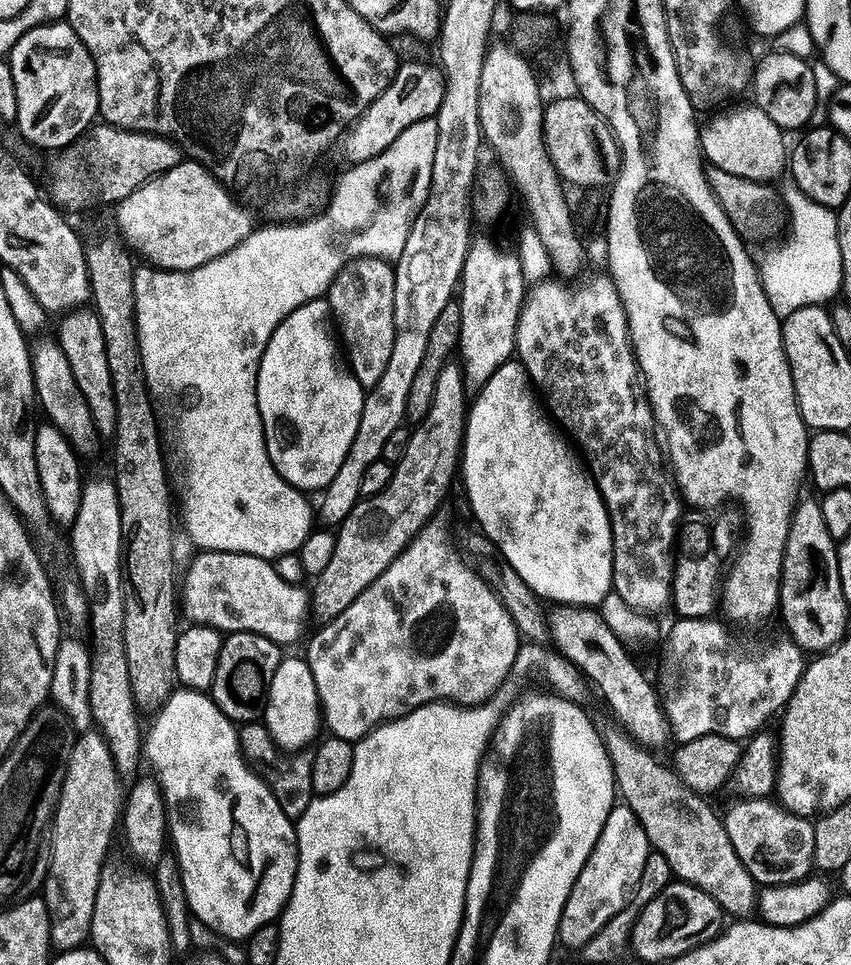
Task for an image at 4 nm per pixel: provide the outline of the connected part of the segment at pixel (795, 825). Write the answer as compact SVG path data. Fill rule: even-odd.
M745 799L738 802L728 812L728 817L723 817L722 823L725 831L729 834L729 840L734 850L743 860L744 864L765 868L772 876L777 876L781 885L798 884L809 879L817 867L815 858L815 832L816 825L811 819L804 819L790 813L779 803L771 799Z

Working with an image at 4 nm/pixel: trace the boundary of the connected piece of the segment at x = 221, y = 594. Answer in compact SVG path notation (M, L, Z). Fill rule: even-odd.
M204 550L193 555L187 565L188 573L184 576L184 592L182 588L182 612L189 616L192 622L207 622L212 626L224 626L228 616L237 620L244 630L264 630L267 624L272 624L270 637L276 645L292 644L304 632L304 619L310 616L310 592L300 584L291 584L280 577L271 563L264 561L263 555L252 556L248 552L229 552Z

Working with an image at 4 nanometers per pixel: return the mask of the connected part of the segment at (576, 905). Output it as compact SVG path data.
M627 806L613 807L594 843L596 849L592 857L587 857L584 869L575 877L576 885L560 916L558 940L561 945L570 940L574 946L584 946L595 940L616 919L616 908L619 908L622 899L629 898L631 888L633 891L639 885L646 870L650 855L648 836L634 810Z

